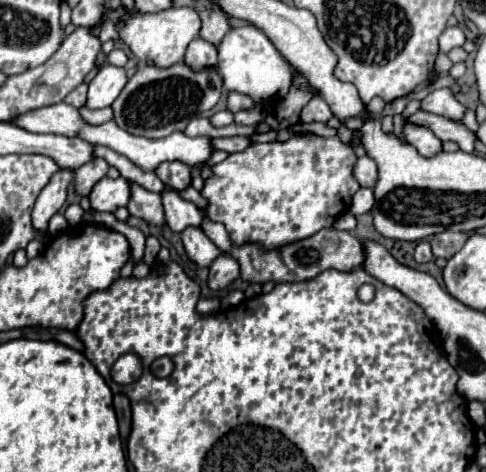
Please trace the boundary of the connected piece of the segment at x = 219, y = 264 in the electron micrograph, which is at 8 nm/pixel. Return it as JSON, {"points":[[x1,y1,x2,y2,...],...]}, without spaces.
{"points":[[220,255,210,265,208,285,210,285,210,289,218,291,218,289,228,287,236,277,240,277,240,265,238,265,238,261,232,259,230,255]]}

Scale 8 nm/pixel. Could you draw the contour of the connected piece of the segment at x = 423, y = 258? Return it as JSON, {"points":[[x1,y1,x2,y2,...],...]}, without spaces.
{"points":[[420,241,420,243,416,245,414,259,416,259,416,263,428,263,428,261,432,261,432,259,434,259,434,255,432,255,432,251,430,251,430,243,428,243,428,241]]}

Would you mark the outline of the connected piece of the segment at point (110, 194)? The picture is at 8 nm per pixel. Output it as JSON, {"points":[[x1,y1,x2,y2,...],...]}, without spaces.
{"points":[[102,177,90,191,88,201,96,211,116,211,128,203,128,181,124,177,108,179]]}

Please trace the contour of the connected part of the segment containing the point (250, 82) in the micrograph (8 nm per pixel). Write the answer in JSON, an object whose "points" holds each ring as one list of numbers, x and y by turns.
{"points":[[254,25,230,27,222,43,218,43,218,69,228,91,238,91,252,97,256,103,270,103,282,99,292,83,292,65,272,47,270,39]]}

